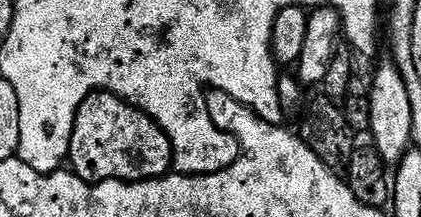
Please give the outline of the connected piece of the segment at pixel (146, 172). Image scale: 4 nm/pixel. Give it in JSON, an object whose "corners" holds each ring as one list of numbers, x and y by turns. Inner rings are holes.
{"corners":[[98,93,89,100,80,119,80,138,76,151,90,163,93,178,98,181,141,181,161,179,171,174,176,152,164,128,135,104,109,93]]}

